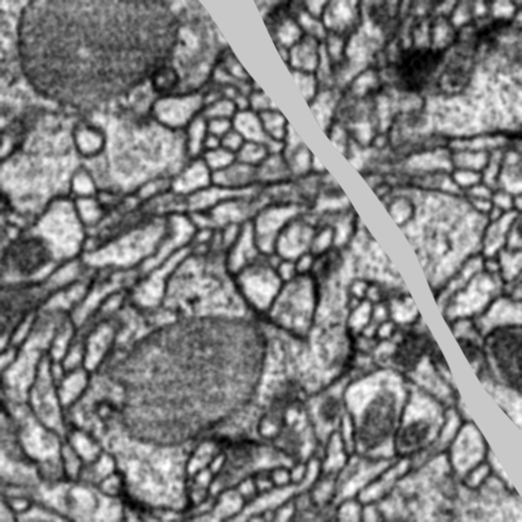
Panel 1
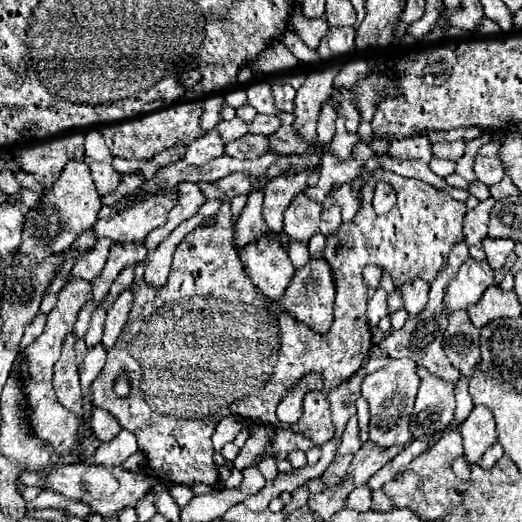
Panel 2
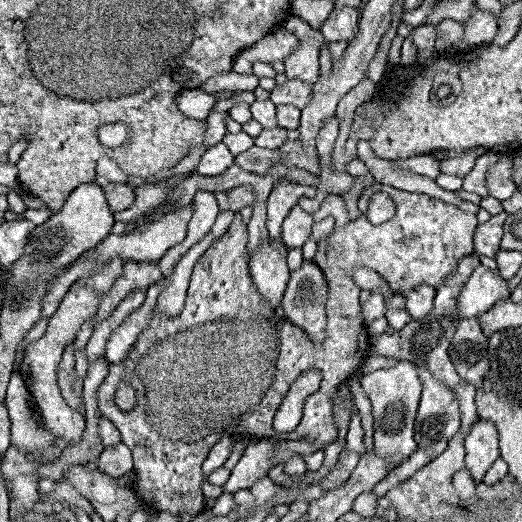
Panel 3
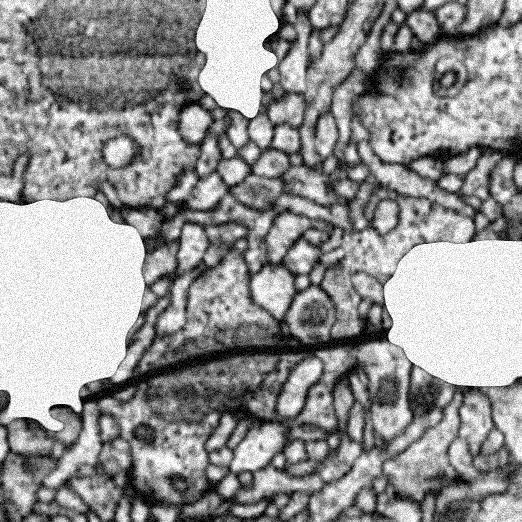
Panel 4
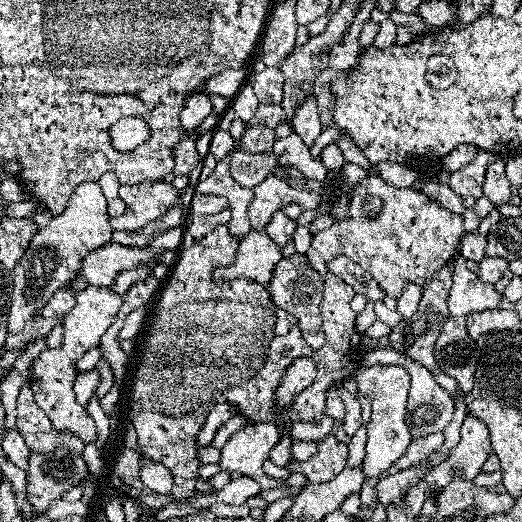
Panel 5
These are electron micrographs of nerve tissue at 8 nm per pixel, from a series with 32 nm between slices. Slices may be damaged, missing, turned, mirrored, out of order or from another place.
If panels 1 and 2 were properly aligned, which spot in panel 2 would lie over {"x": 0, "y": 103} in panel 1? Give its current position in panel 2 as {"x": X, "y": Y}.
{"x": 13, "y": 105}

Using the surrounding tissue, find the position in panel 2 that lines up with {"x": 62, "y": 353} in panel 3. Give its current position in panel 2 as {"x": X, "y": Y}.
{"x": 61, "y": 349}

